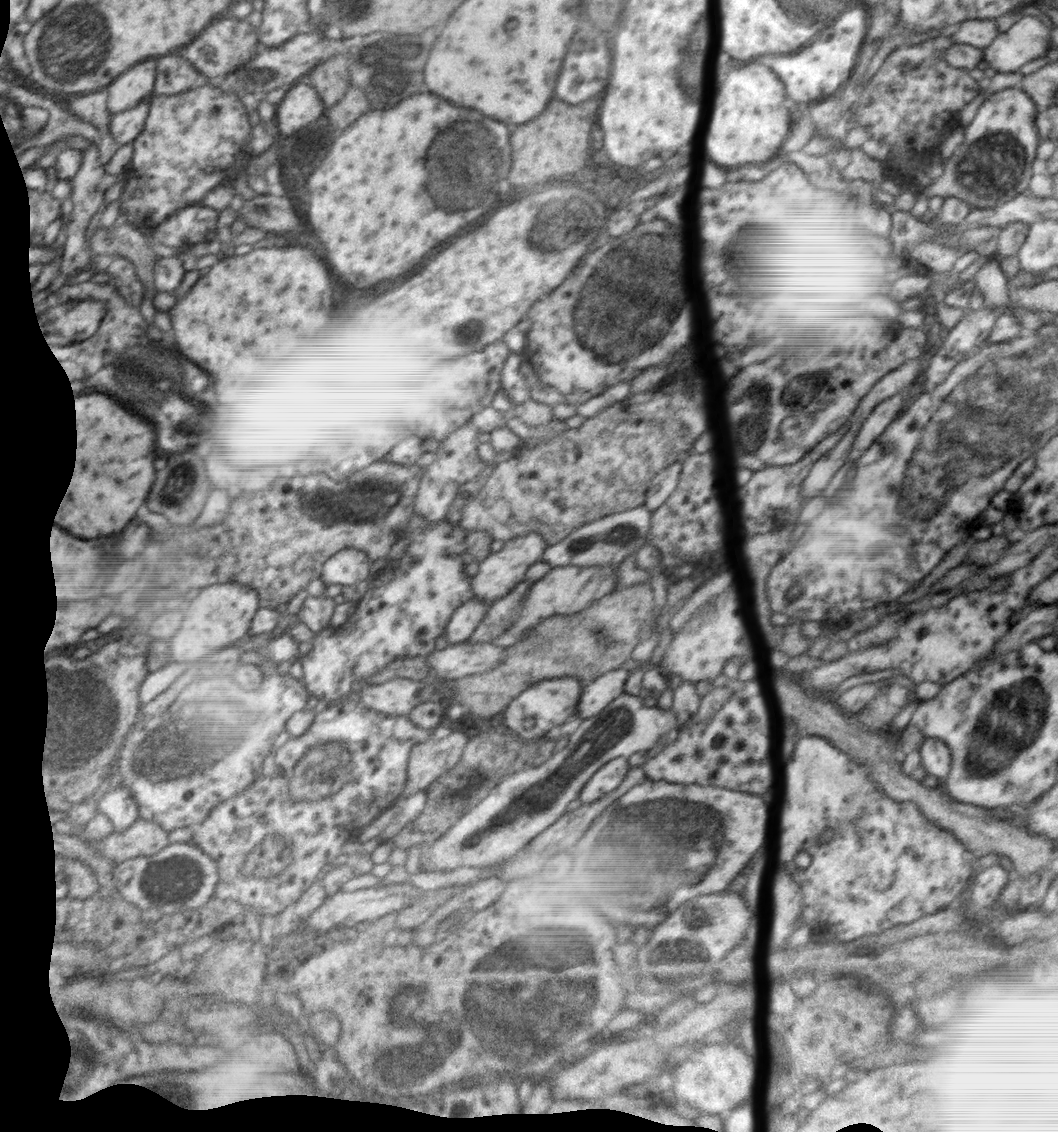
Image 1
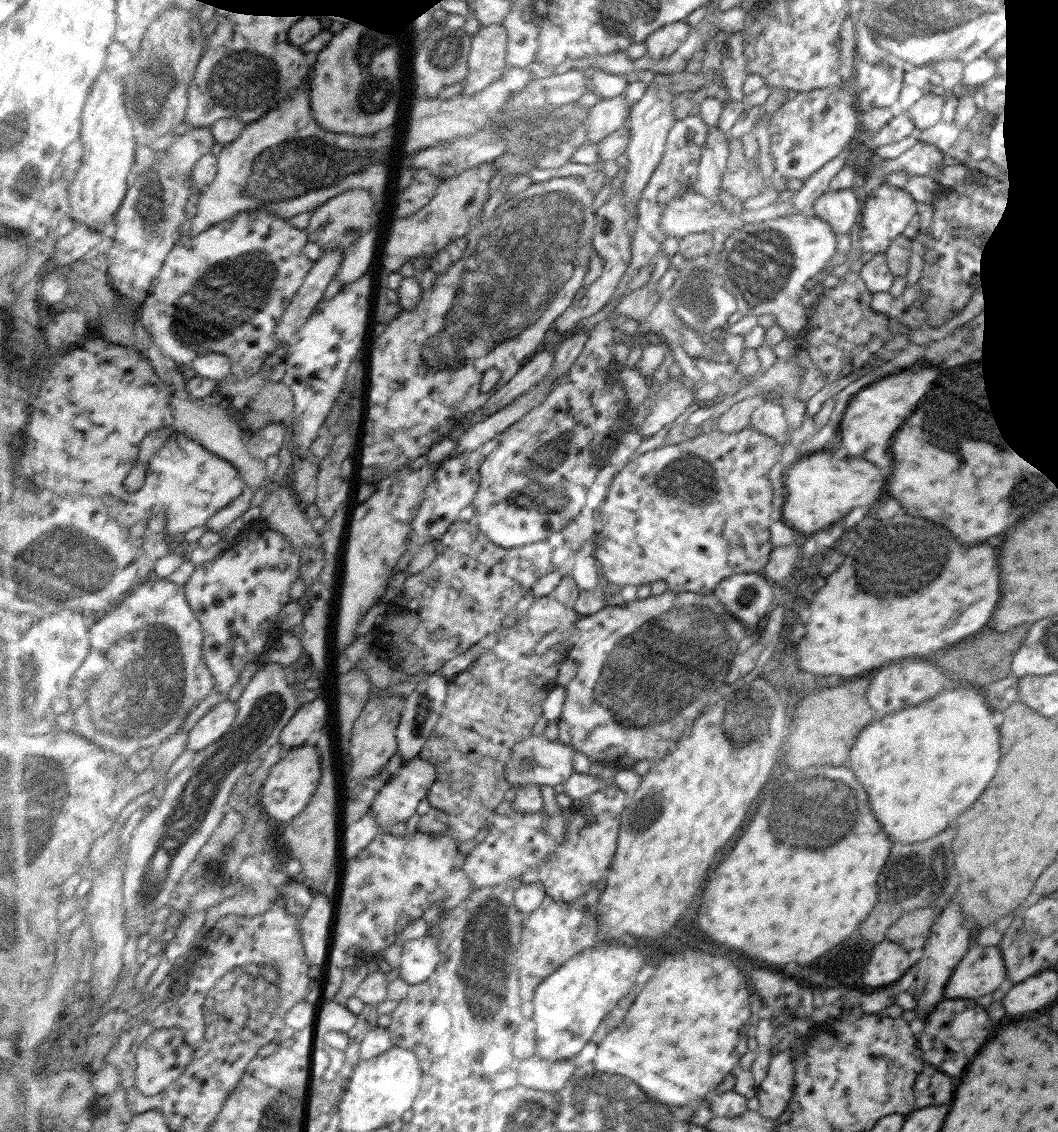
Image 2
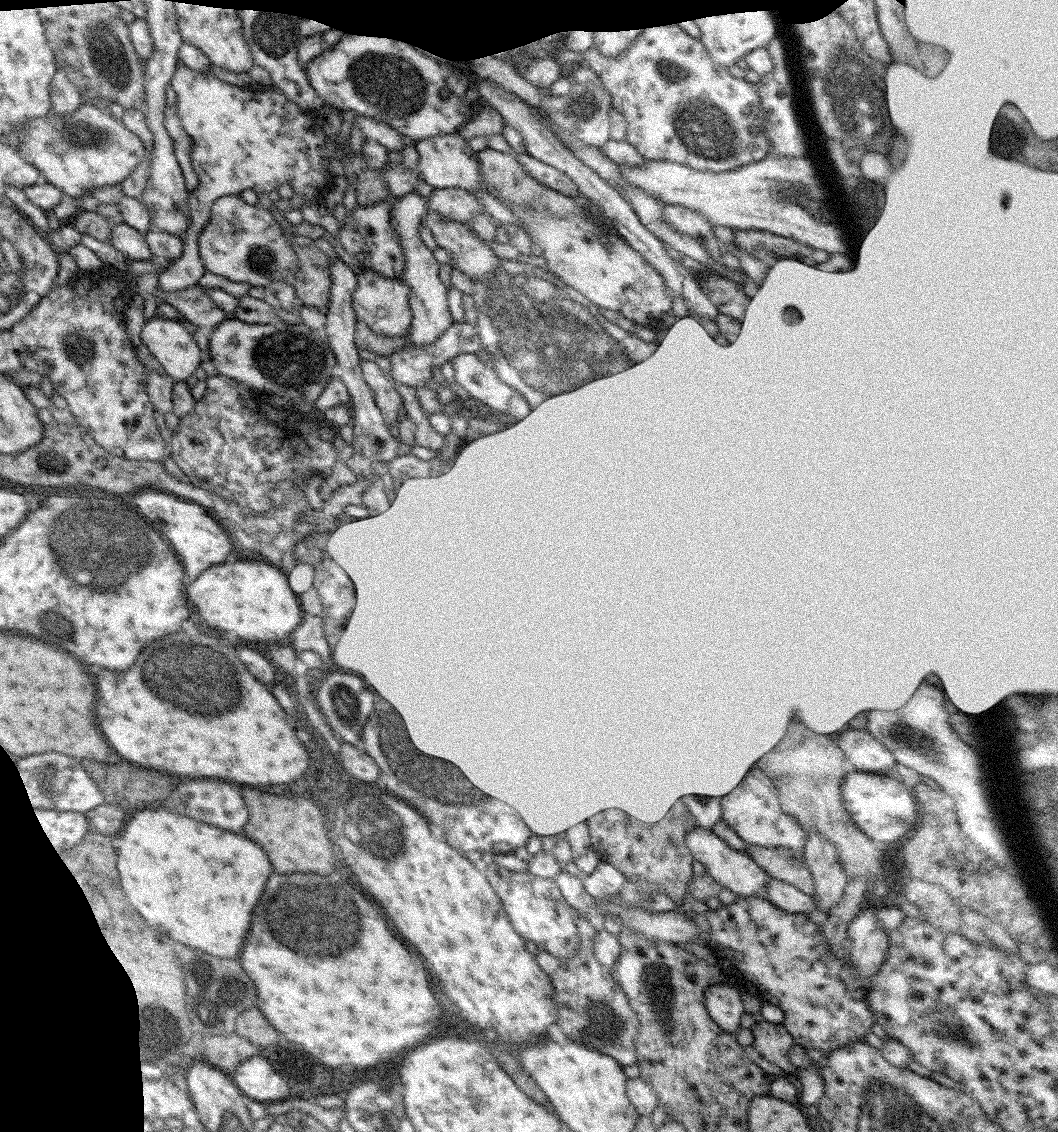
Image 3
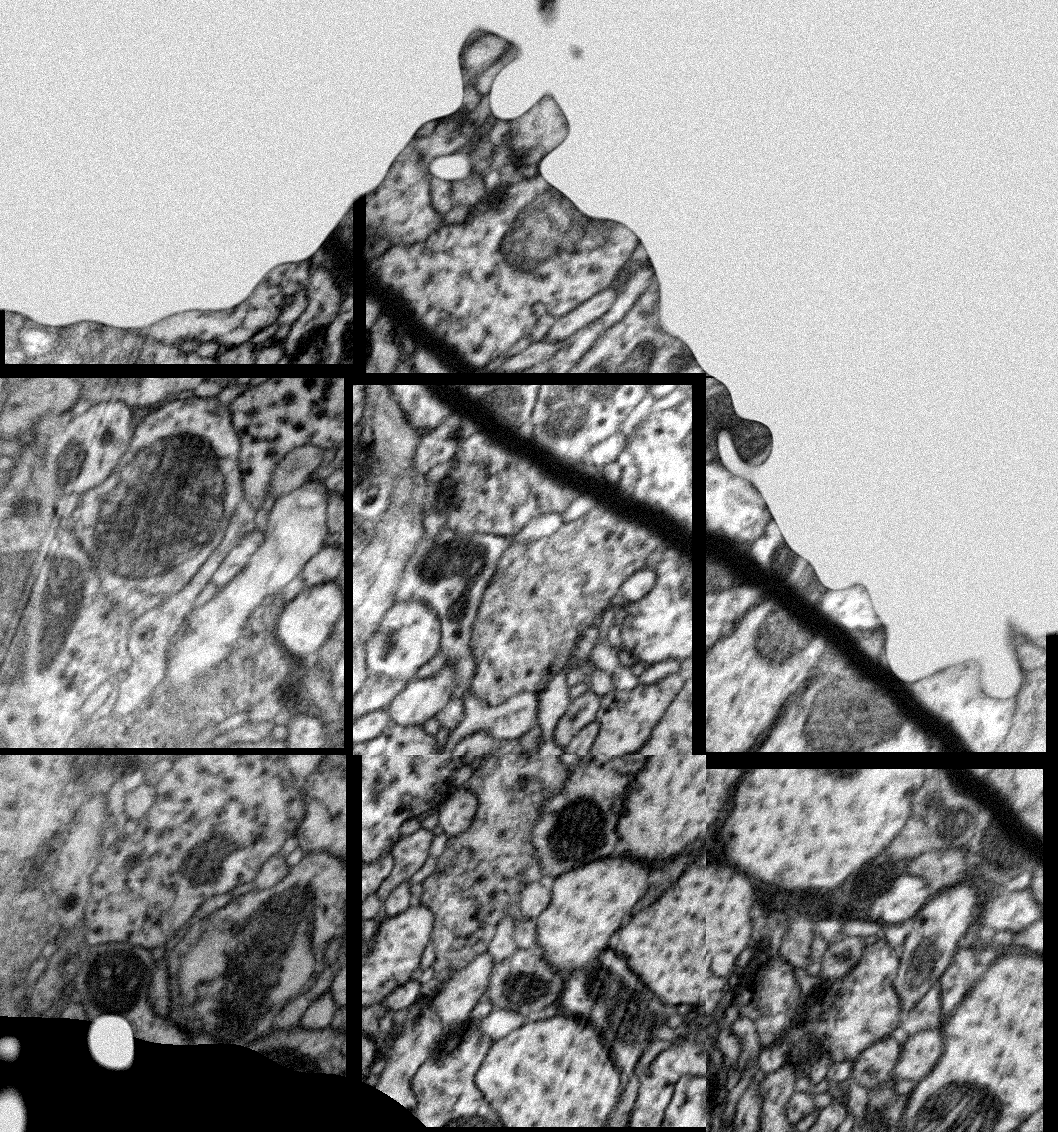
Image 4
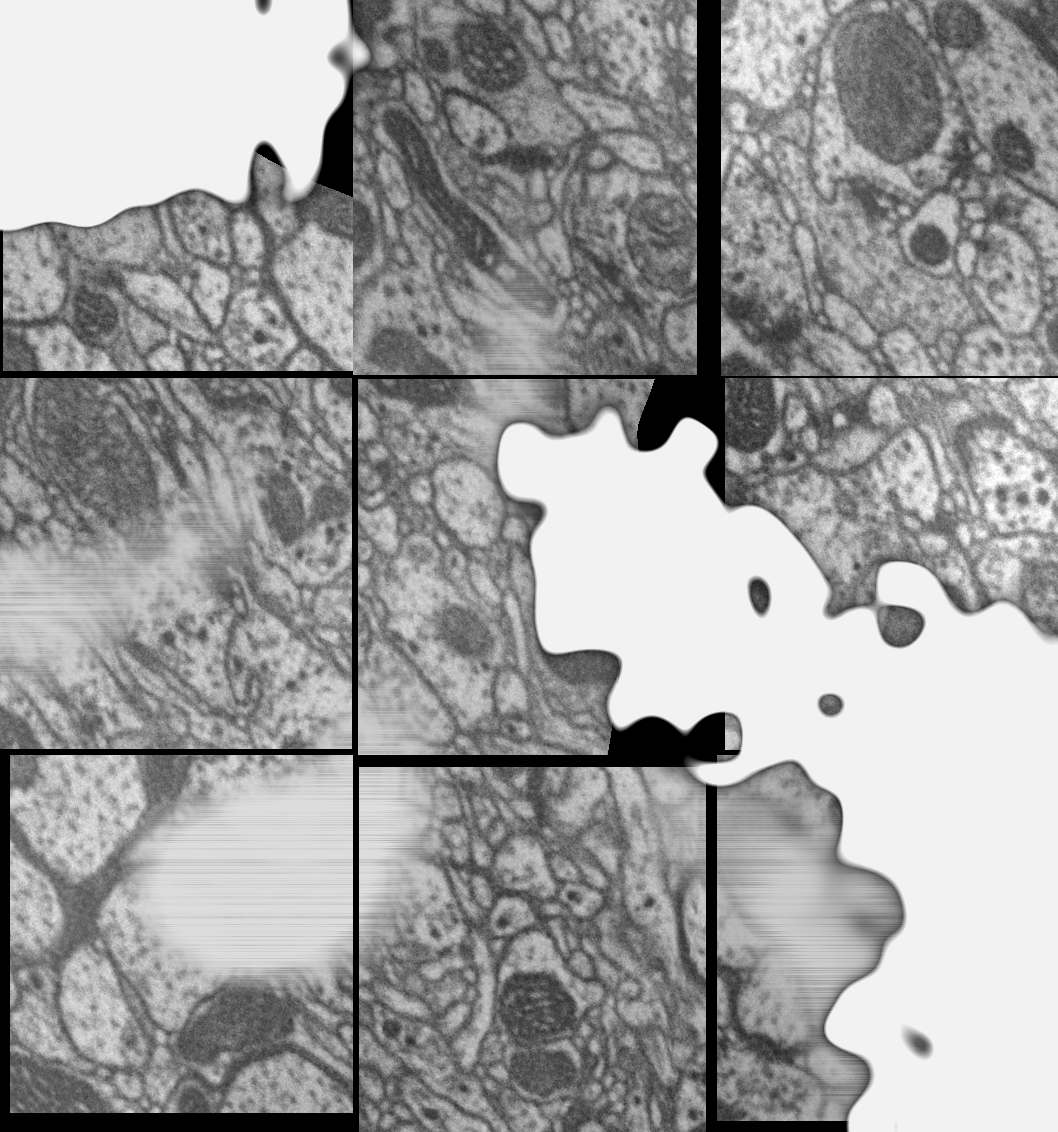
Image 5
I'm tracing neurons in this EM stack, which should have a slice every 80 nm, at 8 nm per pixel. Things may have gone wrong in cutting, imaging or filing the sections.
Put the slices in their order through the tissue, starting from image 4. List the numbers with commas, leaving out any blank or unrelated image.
4, 3, 1, 2, 5

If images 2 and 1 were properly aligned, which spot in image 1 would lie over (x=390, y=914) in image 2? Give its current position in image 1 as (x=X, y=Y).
(x=393, y=590)

